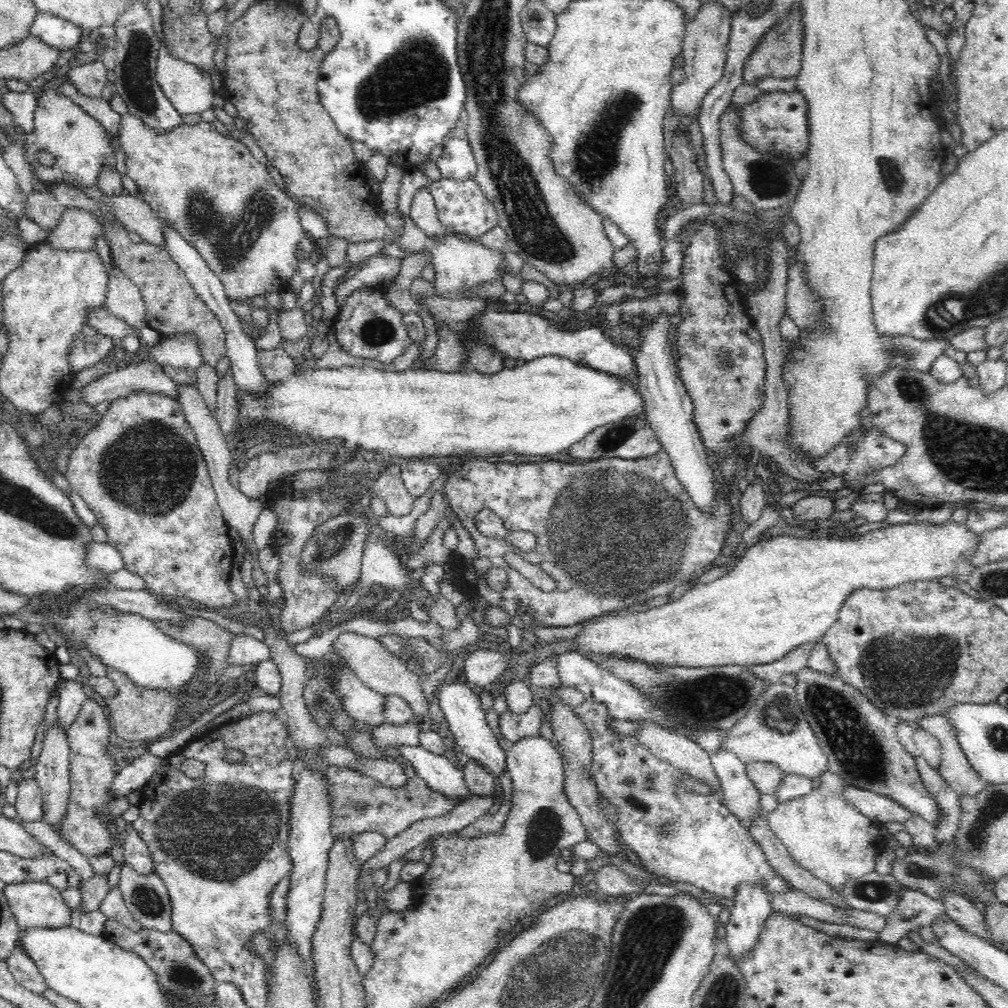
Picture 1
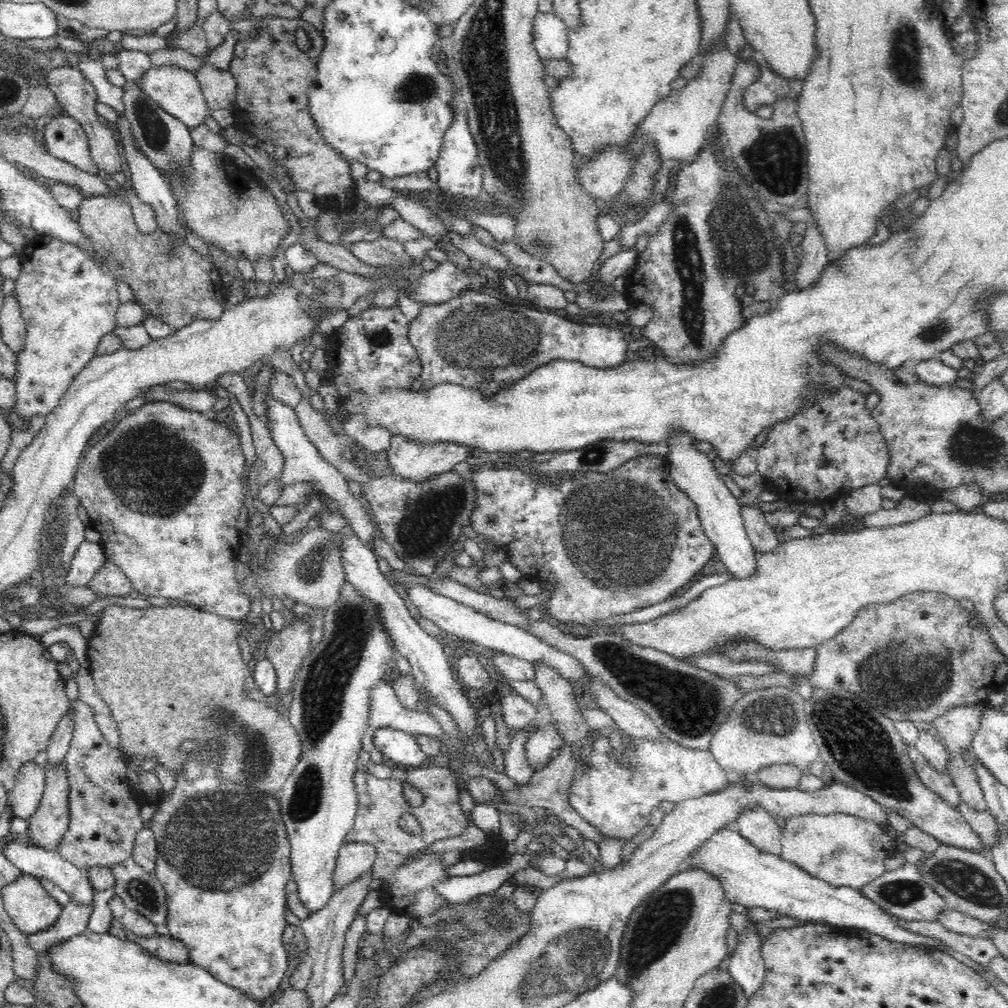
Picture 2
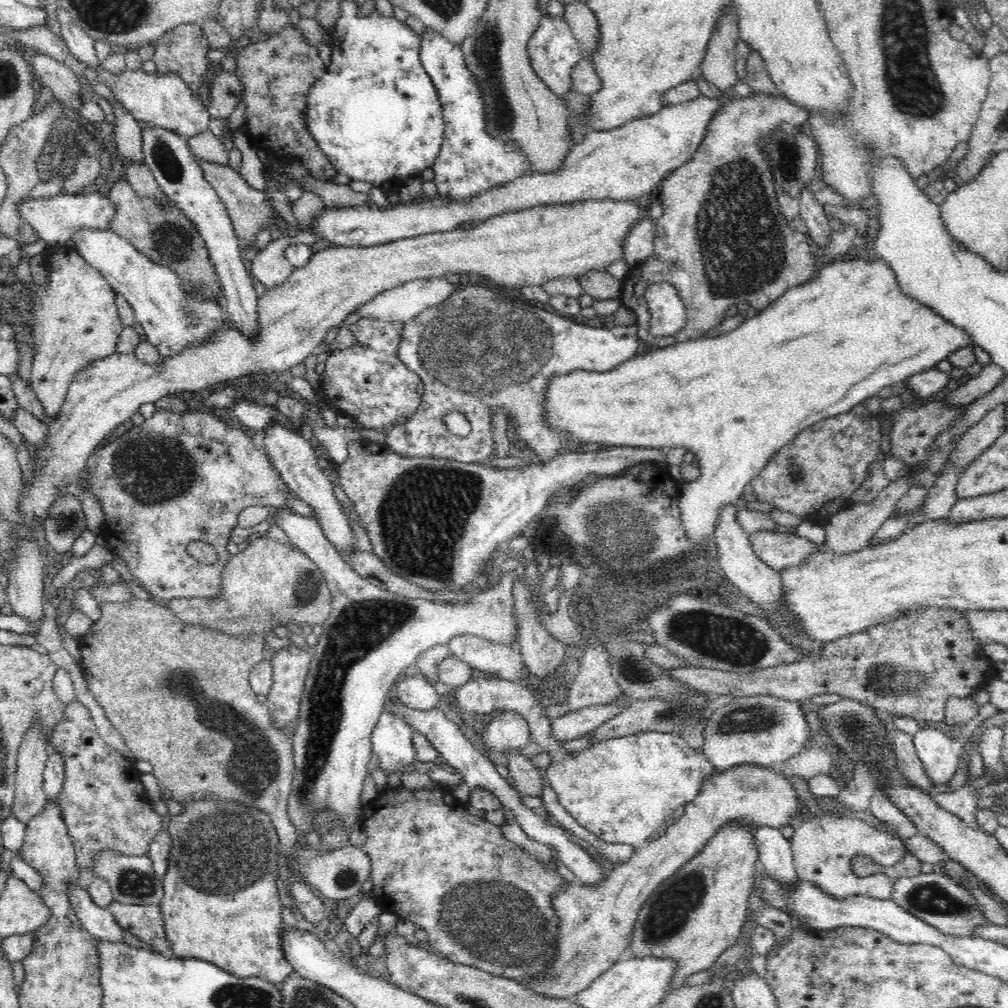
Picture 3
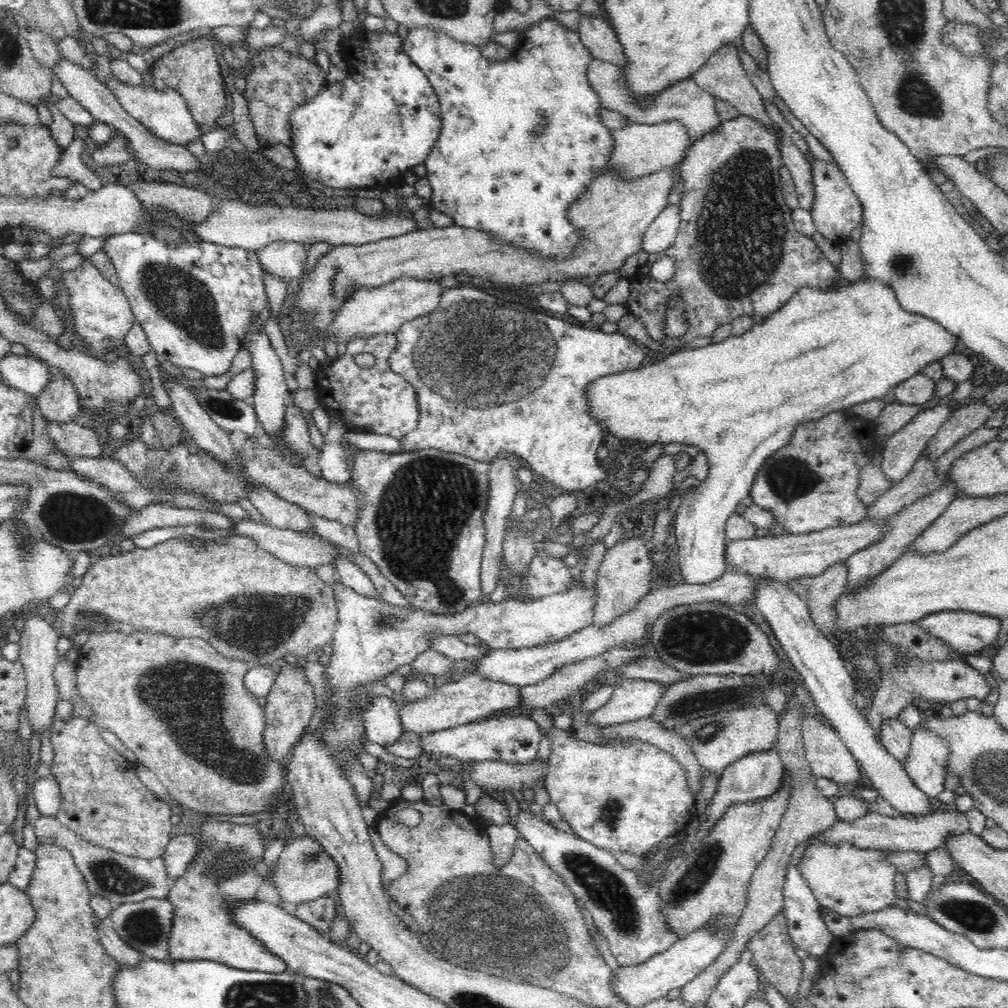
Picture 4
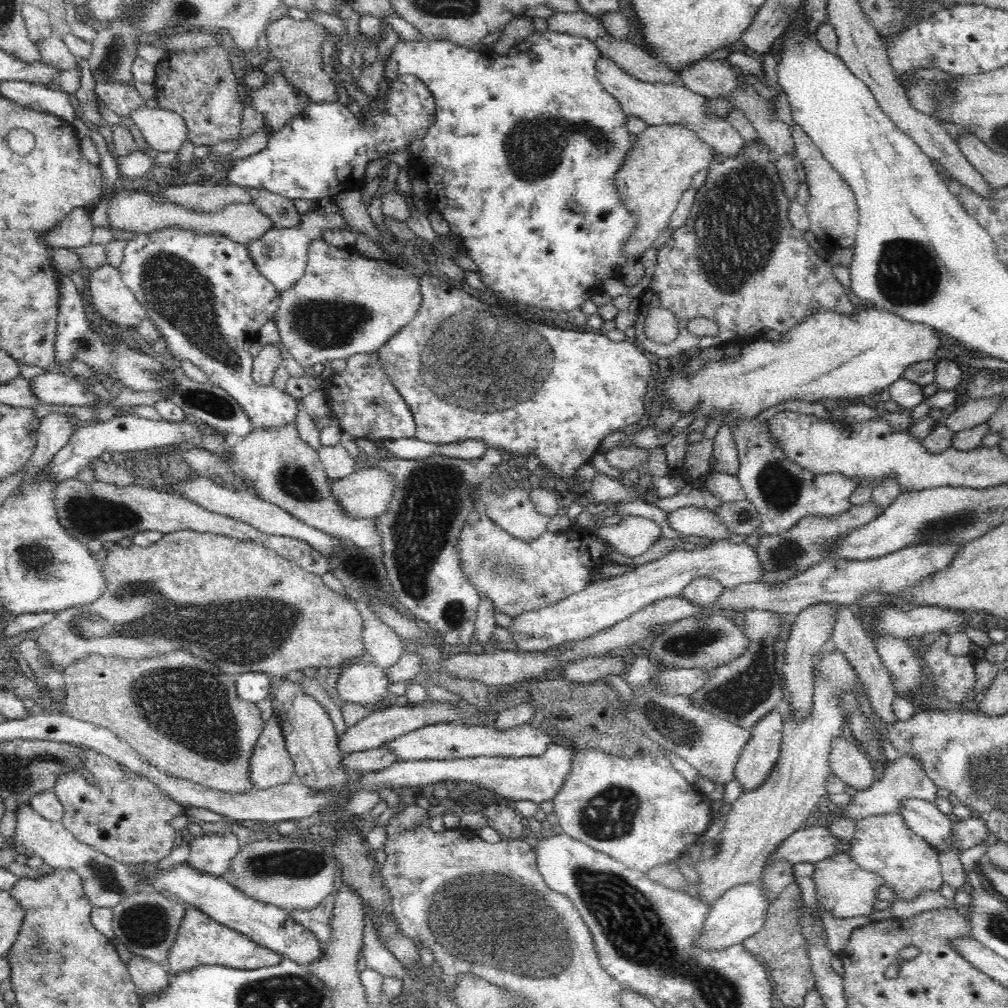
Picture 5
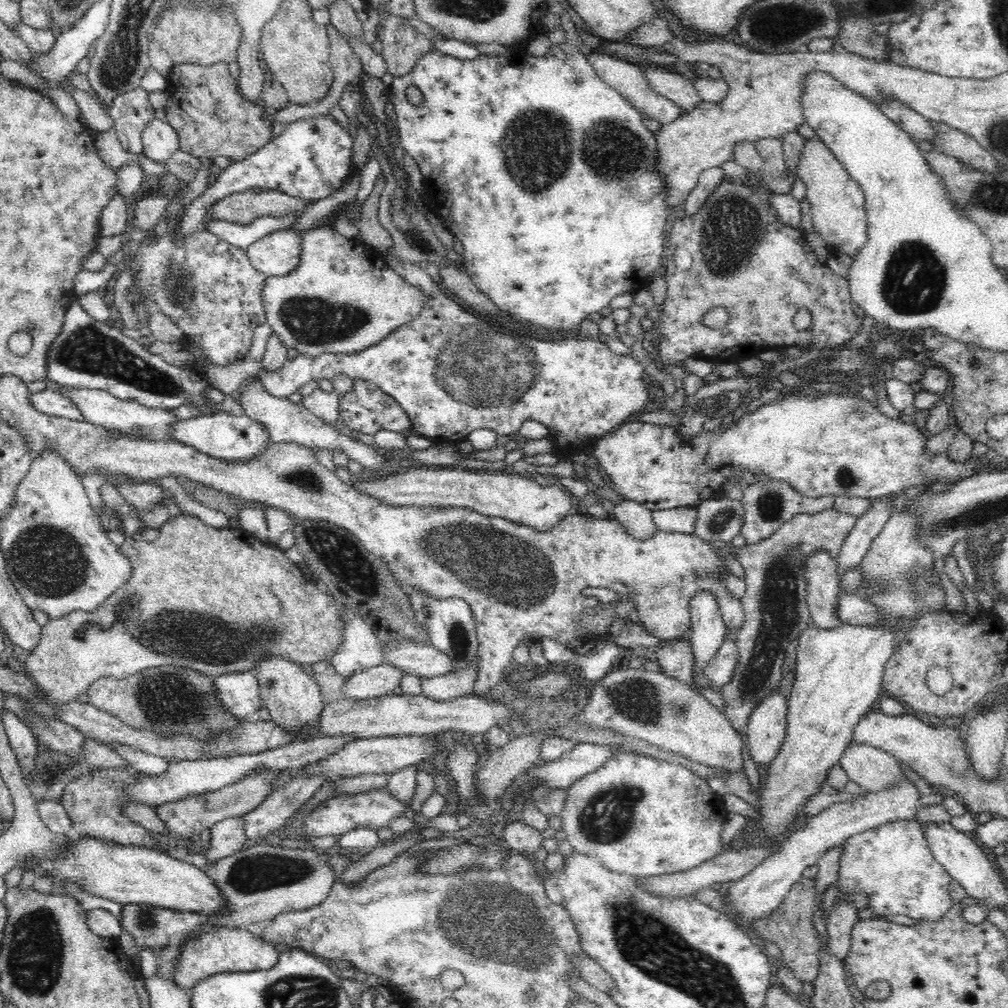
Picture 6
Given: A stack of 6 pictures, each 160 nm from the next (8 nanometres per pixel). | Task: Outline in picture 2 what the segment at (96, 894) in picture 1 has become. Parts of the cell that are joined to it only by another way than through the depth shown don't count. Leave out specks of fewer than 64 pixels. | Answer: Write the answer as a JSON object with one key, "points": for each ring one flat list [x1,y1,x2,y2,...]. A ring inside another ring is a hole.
{"points":[[71,900,66,906,63,906,63,911,54,924,36,934,26,936,28,945,41,953,48,947,83,934,87,931,93,908,92,904,79,904]]}

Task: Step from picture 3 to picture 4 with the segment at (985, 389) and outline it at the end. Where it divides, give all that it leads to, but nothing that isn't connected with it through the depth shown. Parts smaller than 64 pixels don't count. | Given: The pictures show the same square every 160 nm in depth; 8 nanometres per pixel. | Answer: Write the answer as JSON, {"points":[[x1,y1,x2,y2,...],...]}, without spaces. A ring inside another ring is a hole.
{"points":[[945,404,924,409,886,440,881,467,890,482,900,482,913,469,927,443,953,412]]}

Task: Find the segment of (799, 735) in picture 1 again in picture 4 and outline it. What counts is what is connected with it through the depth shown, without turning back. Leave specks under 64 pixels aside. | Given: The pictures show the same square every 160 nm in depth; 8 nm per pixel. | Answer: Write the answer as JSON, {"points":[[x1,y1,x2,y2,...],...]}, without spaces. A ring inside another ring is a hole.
{"points":[[770,706,754,709,730,710,702,717,697,721,688,721,684,726,672,730,672,734,686,740,698,762,720,779,726,766,756,751,765,751,778,742,780,732,780,716]]}

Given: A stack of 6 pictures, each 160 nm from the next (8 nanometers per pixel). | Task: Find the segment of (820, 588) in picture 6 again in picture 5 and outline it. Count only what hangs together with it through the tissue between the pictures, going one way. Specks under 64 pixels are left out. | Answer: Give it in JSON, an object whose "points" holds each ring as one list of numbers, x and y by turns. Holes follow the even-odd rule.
{"points":[[842,607,834,613,834,620,835,623,831,632,830,645,840,649,850,664,853,665,854,671,859,675,862,688,864,689,866,706,876,712,876,715,880,718,884,726,890,726,890,724,898,722,898,718,894,715,892,708,892,703,894,698,897,698,897,695,890,672,882,663,880,654,876,650,876,645,868,637,868,633,864,630,860,618,856,618,854,612,851,612,847,607]]}

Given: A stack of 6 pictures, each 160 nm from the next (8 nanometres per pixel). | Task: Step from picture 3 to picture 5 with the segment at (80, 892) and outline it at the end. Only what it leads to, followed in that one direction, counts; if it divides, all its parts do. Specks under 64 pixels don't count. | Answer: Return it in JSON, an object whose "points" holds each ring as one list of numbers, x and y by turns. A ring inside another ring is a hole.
{"points":[[135,955,126,967,138,993,152,998,158,996,164,988,168,988,168,972,159,963]]}

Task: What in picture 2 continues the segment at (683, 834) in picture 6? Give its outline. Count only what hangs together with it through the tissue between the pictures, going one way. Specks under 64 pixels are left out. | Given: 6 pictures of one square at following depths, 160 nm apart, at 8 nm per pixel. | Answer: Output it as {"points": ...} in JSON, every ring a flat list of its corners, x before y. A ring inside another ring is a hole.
{"points":[[667,737,662,740,632,739,633,746,609,754,610,761,605,768,590,767,587,771,578,769,573,774,573,781,568,790,568,801,584,820,603,832,605,836,632,839,640,834,661,802,680,803,690,798,700,798,706,794,720,792,729,783,730,772,724,770,709,750,698,750,682,746]]}

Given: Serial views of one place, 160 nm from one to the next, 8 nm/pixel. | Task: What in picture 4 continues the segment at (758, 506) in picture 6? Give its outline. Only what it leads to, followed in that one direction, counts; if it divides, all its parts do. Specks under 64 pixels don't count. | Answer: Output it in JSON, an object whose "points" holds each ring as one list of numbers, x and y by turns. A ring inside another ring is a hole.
{"points":[[842,411,817,421,800,423,790,442,774,452,758,469,750,496,760,508,774,515,787,534,806,534,830,527,856,524,867,518,867,506,857,497,860,472,878,446,875,421,850,416]]}

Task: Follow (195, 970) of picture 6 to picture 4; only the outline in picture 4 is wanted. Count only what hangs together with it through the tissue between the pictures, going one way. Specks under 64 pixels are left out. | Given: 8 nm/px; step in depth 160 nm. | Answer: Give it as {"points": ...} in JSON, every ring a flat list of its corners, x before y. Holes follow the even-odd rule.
{"points":[[225,821,205,823,198,835,198,854,192,860,190,868,171,886,167,899,174,905,172,931,169,939,169,960,213,960,232,968,258,972,279,973,286,971,287,964,272,954,258,939,240,928,231,917,231,910,242,901,258,899,257,892,261,884,266,884,263,866,266,834,258,833,256,827,248,824,232,824]]}

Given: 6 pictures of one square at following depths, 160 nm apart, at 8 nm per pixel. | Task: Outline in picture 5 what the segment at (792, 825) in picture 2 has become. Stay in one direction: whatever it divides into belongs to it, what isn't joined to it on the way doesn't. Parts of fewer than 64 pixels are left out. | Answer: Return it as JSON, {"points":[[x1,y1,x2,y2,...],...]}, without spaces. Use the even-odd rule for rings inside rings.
{"points":[[838,852,832,857,814,863,816,898,824,906,824,910,838,920,848,920,854,916,868,916,877,900,877,890,884,884,885,880,881,876,857,866,849,857,848,852]]}

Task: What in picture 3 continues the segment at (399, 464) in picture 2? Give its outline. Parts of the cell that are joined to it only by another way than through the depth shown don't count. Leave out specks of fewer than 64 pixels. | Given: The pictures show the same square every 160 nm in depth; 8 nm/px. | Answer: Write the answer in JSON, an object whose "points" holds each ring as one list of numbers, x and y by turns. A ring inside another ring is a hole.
{"points":[[469,272,468,275,469,284,462,290,452,291,446,300,404,323,397,357,406,368,415,372,422,379,425,390,414,416,411,416,405,423,400,423,390,429,384,443,393,452,405,458,436,458,447,462,484,464,491,458,494,451,492,410,502,408,502,412,514,418,516,438,532,448,540,459,540,463,548,464,568,452,568,449,575,444,569,442,566,433,550,427,548,421,544,419,546,390,552,378,566,376,574,370,608,372,626,360,634,358,638,350,638,324,615,326,611,329,575,324,552,312,541,310,539,302,524,298,520,288,504,286,498,294,482,287,484,276,475,272],[454,410,463,414,470,421,471,431,468,436,450,434,444,416]]}

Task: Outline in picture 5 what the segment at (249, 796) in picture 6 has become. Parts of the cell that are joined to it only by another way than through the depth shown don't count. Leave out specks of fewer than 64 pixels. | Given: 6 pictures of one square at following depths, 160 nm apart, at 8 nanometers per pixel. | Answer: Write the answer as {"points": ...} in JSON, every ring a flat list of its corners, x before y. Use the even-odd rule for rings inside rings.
{"points":[[274,711,255,744,248,773,254,791,295,780,294,761,283,739,282,723,283,718,278,717]]}

